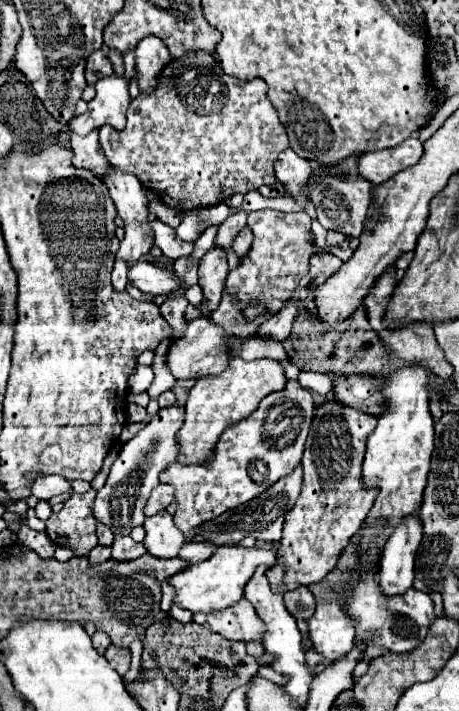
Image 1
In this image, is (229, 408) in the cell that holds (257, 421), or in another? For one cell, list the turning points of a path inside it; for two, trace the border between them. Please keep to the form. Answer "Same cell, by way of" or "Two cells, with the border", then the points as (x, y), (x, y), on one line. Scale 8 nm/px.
Two cells, with the border (216, 446), (226, 428), (250, 416), (252, 412), (258, 409), (260, 402), (266, 396), (269, 396), (272, 392), (282, 390)

